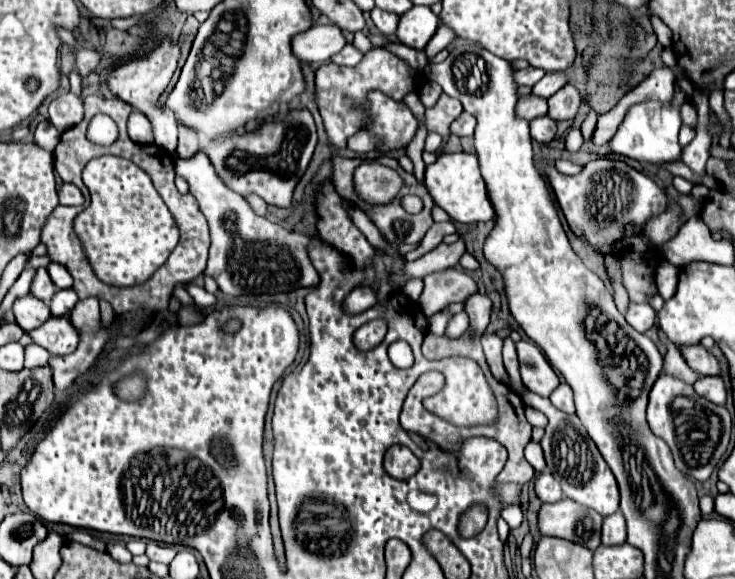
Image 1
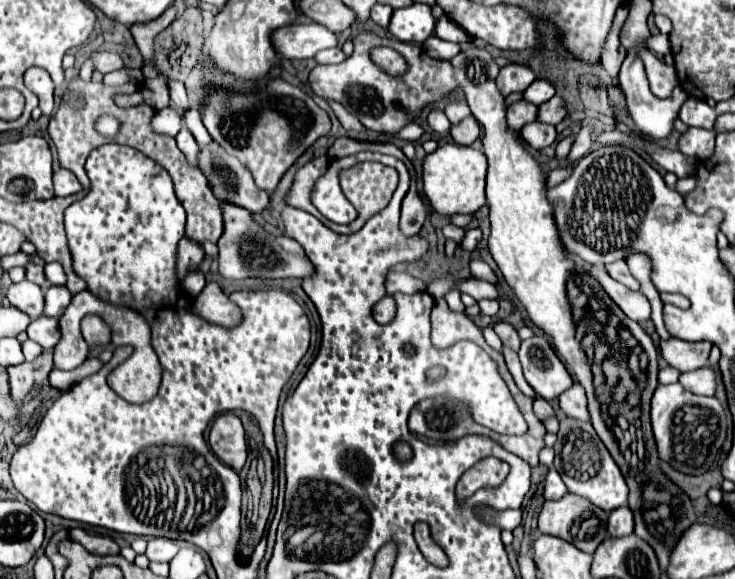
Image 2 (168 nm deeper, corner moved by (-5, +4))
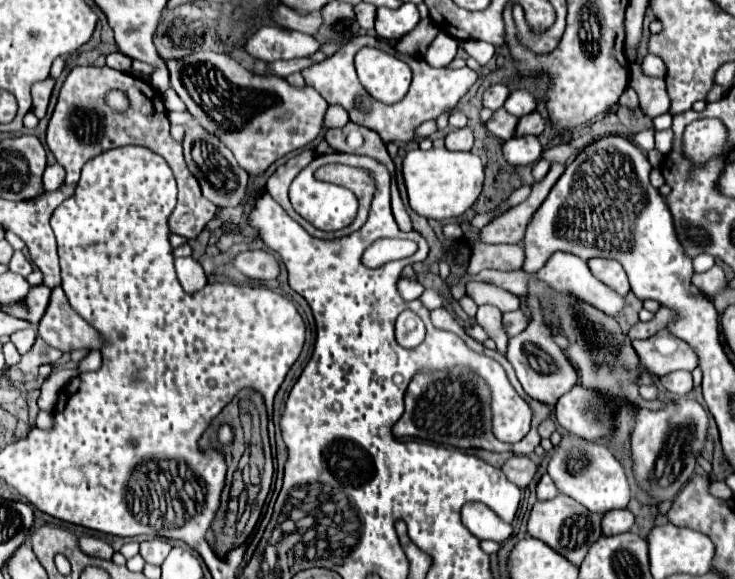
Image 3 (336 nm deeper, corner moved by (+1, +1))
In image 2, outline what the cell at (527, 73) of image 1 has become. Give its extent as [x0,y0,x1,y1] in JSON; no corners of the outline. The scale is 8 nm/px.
[498,64,536,96]

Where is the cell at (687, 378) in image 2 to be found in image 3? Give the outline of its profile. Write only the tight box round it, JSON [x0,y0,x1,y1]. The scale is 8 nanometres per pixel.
[660,373,692,397]

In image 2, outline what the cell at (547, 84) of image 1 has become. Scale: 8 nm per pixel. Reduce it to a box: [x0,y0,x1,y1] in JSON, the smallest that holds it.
[524,80,556,106]

